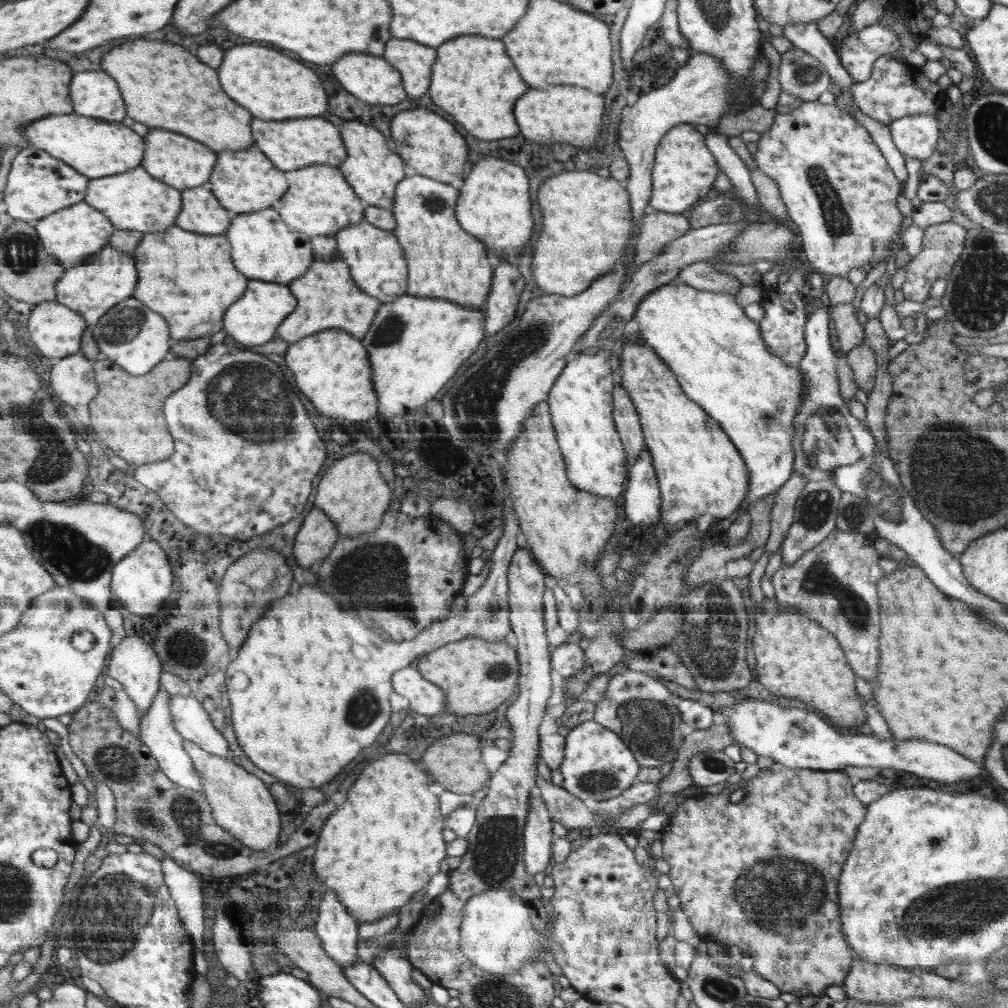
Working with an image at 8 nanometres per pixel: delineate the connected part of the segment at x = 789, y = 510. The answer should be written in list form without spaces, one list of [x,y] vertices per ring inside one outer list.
[[[796,472],[777,490],[771,512],[770,534],[765,545],[770,556],[783,544],[790,525],[794,522],[795,502],[807,483],[805,476]]]

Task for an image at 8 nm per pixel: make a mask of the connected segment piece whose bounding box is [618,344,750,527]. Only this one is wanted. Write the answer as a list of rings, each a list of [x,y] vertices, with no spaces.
[[[626,344],[622,356],[618,359],[620,369],[620,384],[626,390],[626,396],[634,404],[634,410],[639,414],[639,423],[643,430],[645,445],[651,454],[655,473],[659,479],[659,489],[662,494],[661,522],[664,527],[695,521],[702,514],[711,514],[719,521],[728,518],[738,509],[746,509],[750,472],[747,470],[743,455],[727,431],[720,423],[706,413],[694,400],[687,398],[676,375],[660,359],[656,352],[647,344]]]

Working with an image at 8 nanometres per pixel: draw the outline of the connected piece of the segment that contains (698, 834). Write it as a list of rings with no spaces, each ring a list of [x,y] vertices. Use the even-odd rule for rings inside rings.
[[[775,763],[770,768],[762,769],[754,778],[750,778],[750,780],[738,779],[733,780],[729,783],[720,793],[716,793],[714,795],[703,794],[699,796],[690,796],[688,797],[676,810],[676,814],[670,816],[668,824],[662,829],[661,841],[663,844],[663,859],[666,861],[666,864],[670,867],[670,872],[668,872],[667,876],[671,879],[672,887],[674,888],[675,895],[680,899],[681,911],[685,912],[690,919],[691,925],[695,928],[697,935],[701,937],[701,940],[704,942],[714,942],[714,944],[718,944],[723,946],[724,948],[730,949],[733,946],[738,946],[742,953],[747,956],[751,956],[754,959],[754,972],[758,974],[758,976],[762,976],[766,980],[774,983],[782,993],[791,992],[798,997],[806,997],[806,996],[822,996],[825,994],[826,988],[830,988],[830,986],[843,986],[844,981],[847,978],[847,974],[851,970],[851,966],[854,964],[854,952],[850,947],[850,943],[847,942],[846,934],[842,932],[841,922],[839,919],[840,916],[840,907],[838,902],[838,896],[836,888],[836,884],[838,884],[838,880],[840,878],[840,874],[842,874],[842,867],[848,858],[848,852],[850,852],[852,848],[853,838],[856,836],[858,832],[858,826],[860,823],[864,822],[864,818],[866,818],[866,805],[864,805],[860,800],[856,800],[856,795],[852,794],[852,782],[850,782],[850,778],[844,774],[842,770],[840,771],[818,771],[818,770],[810,770],[810,769],[796,769],[796,768],[788,768],[788,766],[784,766],[784,764]],[[737,789],[746,789],[746,797],[738,804],[732,804],[730,802],[730,794]]]

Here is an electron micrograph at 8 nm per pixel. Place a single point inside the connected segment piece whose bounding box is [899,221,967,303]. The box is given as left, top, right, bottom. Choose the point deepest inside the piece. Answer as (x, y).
(944, 242)

